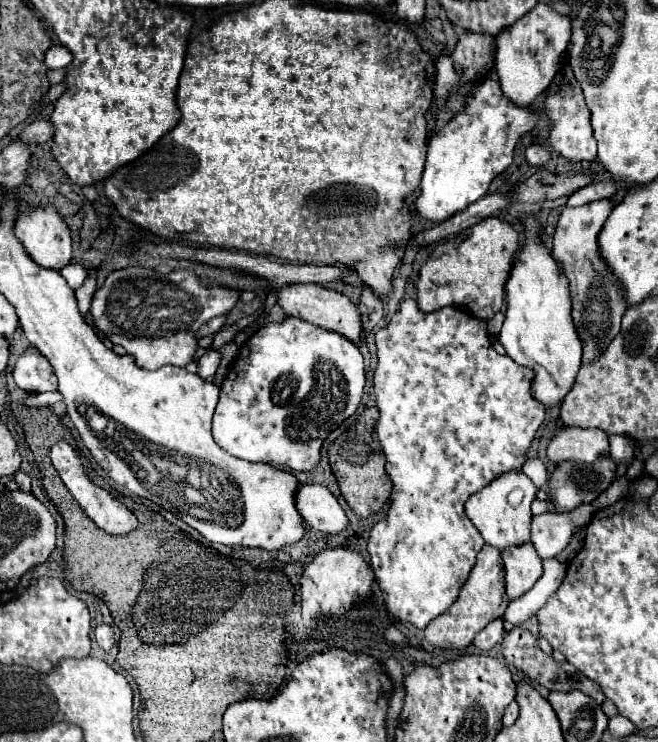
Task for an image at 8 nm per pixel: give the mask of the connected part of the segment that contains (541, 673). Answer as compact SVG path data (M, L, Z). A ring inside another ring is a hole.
M515 627L509 633L505 633L505 639L503 639L503 657L505 657L505 661L511 667L515 667L517 671L521 671L535 685L541 683L541 685L545 685L551 691L563 691L563 693L567 693L571 689L579 689L585 695L589 695L591 699L595 699L597 705L603 705L603 701L605 701L605 695L603 695L603 691L601 691L599 685L595 685L591 679L583 677L583 673L579 673L573 665L559 663L551 655L545 655L541 651L539 643L537 643L537 637L533 637L529 633L529 629L525 629L525 627Z

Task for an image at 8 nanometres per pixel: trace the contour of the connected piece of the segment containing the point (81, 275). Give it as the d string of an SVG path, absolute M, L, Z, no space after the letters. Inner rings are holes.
M67 265L67 267L61 269L61 275L65 277L67 285L75 291L75 289L79 289L81 283L85 281L85 277L87 277L87 269L85 269L83 265Z

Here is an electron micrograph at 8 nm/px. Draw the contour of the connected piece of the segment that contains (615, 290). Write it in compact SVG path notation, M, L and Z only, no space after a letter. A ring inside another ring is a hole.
M599 199L583 207L565 207L559 215L559 223L553 239L553 257L563 263L563 271L569 279L573 323L579 339L583 341L583 361L593 361L603 347L607 347L621 329L621 317L627 309L623 297L623 285L617 281L609 265L603 261L597 245L597 235L603 229L609 213L613 211L613 199Z

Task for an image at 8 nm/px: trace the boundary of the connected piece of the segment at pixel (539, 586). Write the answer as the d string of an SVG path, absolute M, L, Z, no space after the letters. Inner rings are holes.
M547 559L543 561L543 569L545 573L541 575L541 579L527 593L523 593L521 597L509 603L507 613L503 615L503 621L521 625L527 617L537 615L537 611L545 605L545 601L557 591L557 587L565 577L565 567L559 565L557 559Z

